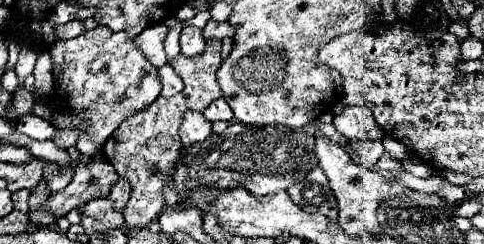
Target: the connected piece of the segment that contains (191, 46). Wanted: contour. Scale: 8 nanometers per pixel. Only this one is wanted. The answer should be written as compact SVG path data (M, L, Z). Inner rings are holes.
M183 27L181 31L181 53L191 57L191 55L199 55L205 49L205 39L203 39L203 31L197 27Z

